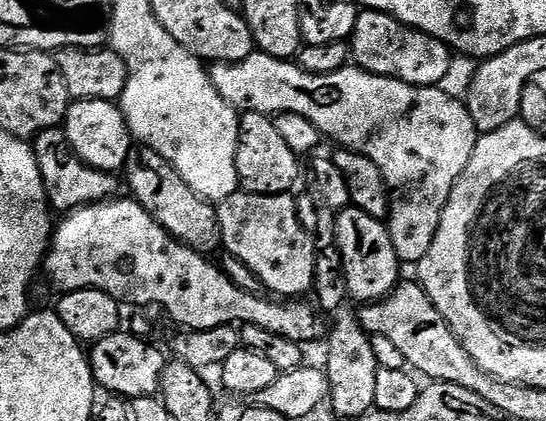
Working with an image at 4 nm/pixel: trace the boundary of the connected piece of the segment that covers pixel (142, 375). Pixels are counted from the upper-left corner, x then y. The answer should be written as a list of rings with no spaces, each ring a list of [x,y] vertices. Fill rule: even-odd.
[[[116,332],[97,340],[89,350],[91,371],[96,383],[103,386],[111,396],[122,396],[128,400],[150,398],[159,394],[161,376],[165,372],[169,358],[150,341],[130,332]]]

